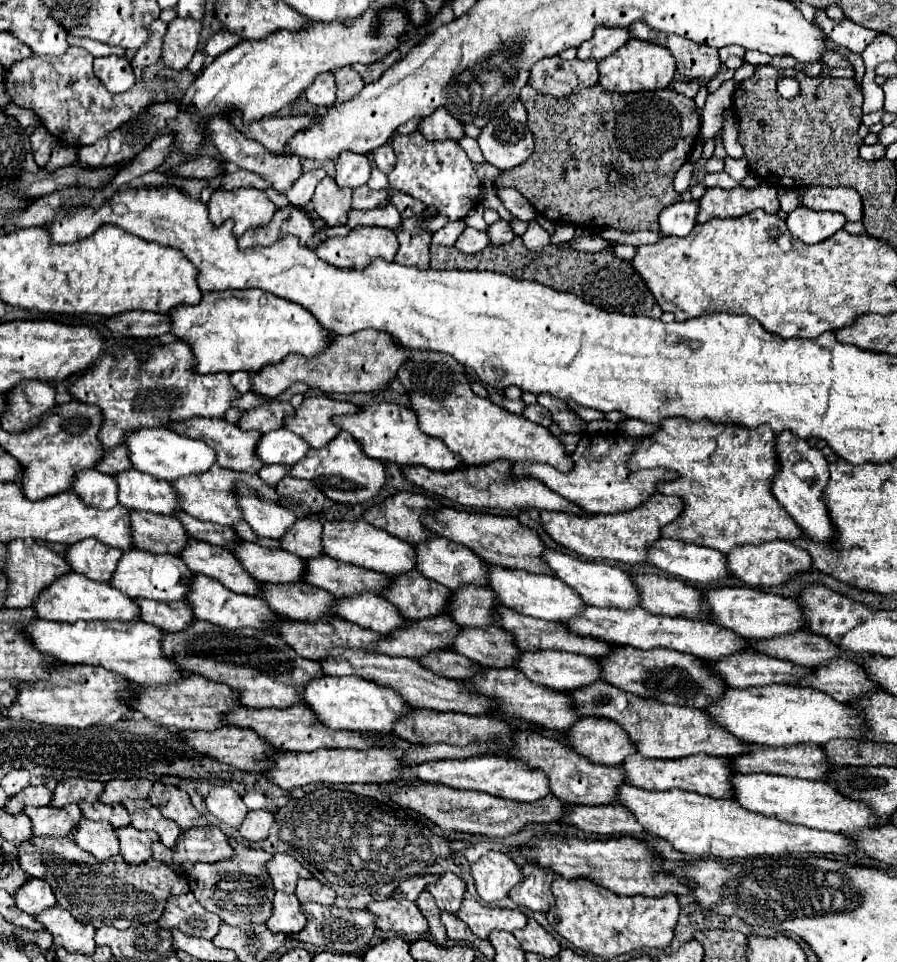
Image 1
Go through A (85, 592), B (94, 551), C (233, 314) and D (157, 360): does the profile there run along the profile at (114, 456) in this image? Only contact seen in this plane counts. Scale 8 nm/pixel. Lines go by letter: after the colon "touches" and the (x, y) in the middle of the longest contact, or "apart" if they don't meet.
A: apart
B: apart
C: apart
D: touches (113, 447)

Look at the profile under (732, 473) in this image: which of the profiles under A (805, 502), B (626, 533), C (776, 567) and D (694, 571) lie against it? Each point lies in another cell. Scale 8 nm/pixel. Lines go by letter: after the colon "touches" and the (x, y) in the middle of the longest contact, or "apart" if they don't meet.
A: touches (773, 494)
B: touches (678, 515)
C: touches (758, 543)
D: touches (694, 543)

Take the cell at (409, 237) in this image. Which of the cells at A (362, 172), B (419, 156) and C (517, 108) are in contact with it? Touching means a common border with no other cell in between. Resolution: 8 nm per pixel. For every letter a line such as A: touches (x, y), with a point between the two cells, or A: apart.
A: apart
B: touches (434, 206)
C: apart

